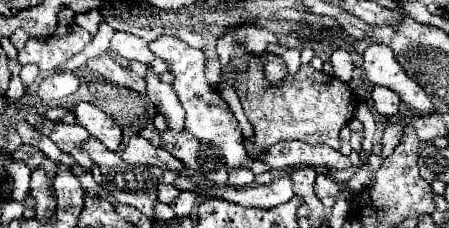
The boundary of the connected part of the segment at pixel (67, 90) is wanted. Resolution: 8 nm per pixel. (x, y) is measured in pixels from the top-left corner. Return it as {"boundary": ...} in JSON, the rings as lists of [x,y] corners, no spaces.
{"boundary":[[[62,72],[62,74],[50,74],[40,80],[38,84],[38,96],[46,102],[50,100],[60,100],[76,92],[80,86],[80,80],[72,72]]]}

